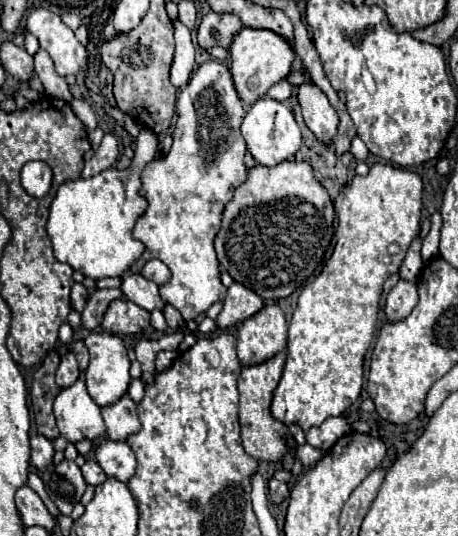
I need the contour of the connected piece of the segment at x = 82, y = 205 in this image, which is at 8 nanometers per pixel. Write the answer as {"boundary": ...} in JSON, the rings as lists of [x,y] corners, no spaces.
{"boundary":[[[141,130],[135,144],[135,158],[127,170],[109,168],[91,178],[71,180],[59,186],[49,208],[47,234],[55,248],[55,258],[79,270],[87,278],[101,280],[107,276],[123,276],[131,264],[143,254],[143,242],[131,236],[135,222],[147,210],[147,200],[139,194],[139,174],[157,154],[157,136]]]}

